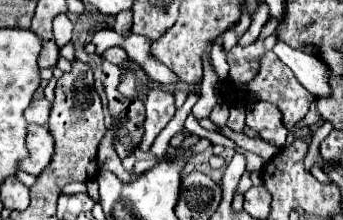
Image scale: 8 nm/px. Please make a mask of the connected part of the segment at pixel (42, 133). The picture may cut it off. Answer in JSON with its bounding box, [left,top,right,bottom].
[20,125,54,175]

